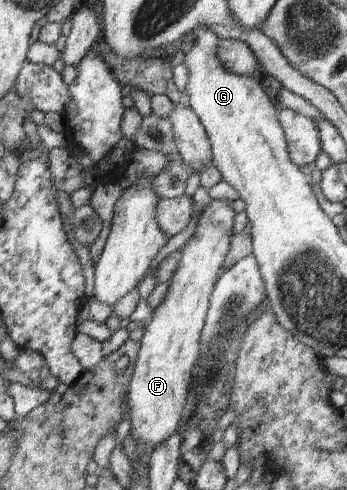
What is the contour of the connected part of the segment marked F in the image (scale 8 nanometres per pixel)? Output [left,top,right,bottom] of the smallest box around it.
[126,199,236,450]

